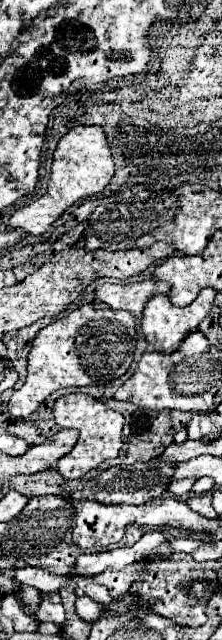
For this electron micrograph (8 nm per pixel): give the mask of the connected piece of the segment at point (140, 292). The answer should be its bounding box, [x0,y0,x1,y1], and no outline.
[96,280,170,316]

